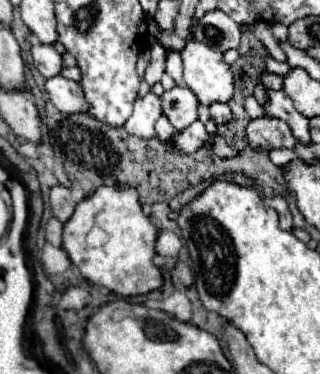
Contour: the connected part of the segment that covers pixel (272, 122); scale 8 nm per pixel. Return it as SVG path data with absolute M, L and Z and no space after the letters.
M256 118L246 126L246 138L252 150L282 150L294 148L296 140L286 122L278 118Z

